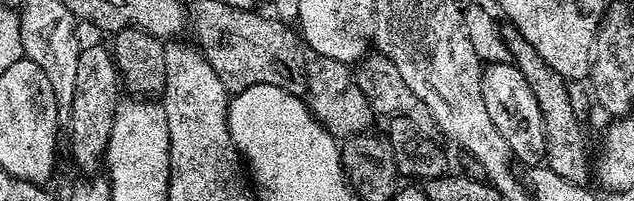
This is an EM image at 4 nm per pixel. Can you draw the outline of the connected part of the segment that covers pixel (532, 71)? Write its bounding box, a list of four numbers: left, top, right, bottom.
[501,24,588,185]

